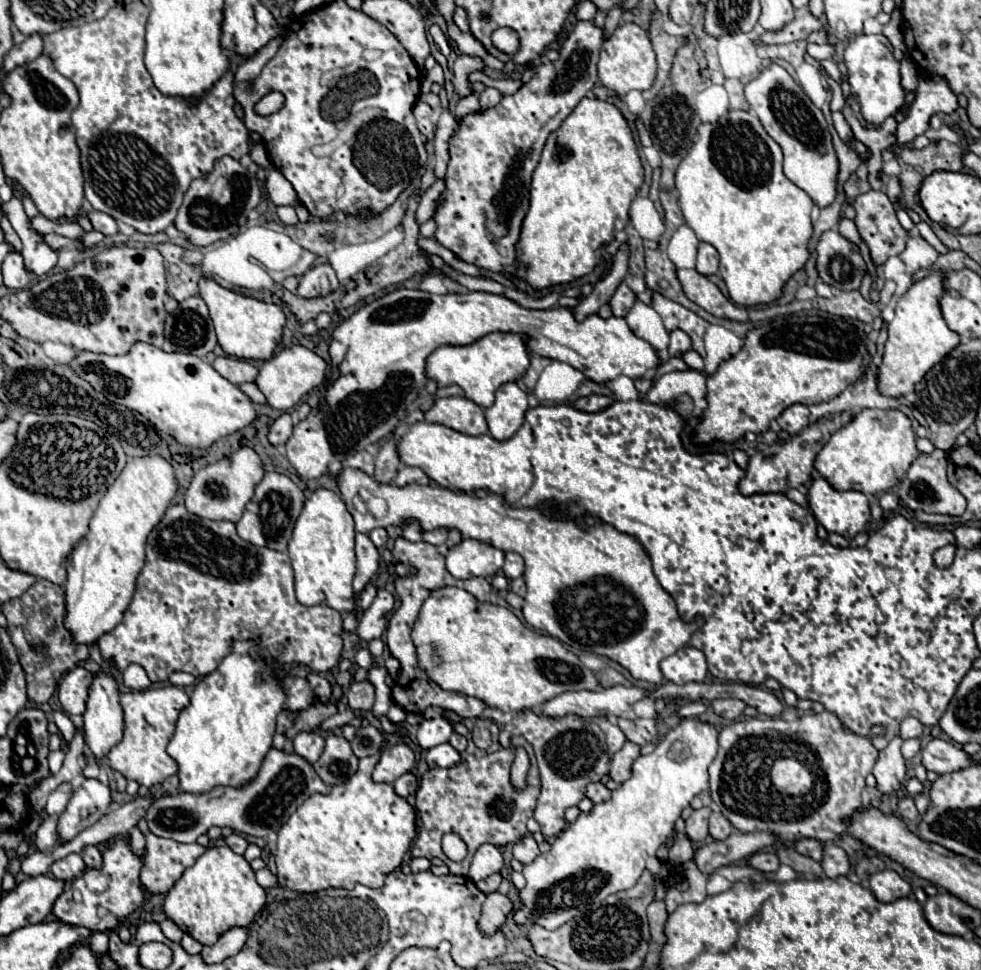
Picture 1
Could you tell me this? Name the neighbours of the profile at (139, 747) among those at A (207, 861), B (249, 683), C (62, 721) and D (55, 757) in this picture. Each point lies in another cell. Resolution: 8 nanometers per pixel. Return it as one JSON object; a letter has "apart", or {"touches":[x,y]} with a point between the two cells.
{"A":"apart","B":{"touches":[173,733]},"C":"apart","D":"apart"}

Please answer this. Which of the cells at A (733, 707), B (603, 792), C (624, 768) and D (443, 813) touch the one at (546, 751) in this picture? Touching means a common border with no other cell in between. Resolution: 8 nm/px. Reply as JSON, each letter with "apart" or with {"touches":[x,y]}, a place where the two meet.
{"A":"apart","B":{"touches":[588,784]},"C":{"touches":[609,765]},"D":{"touches":[514,736]}}

